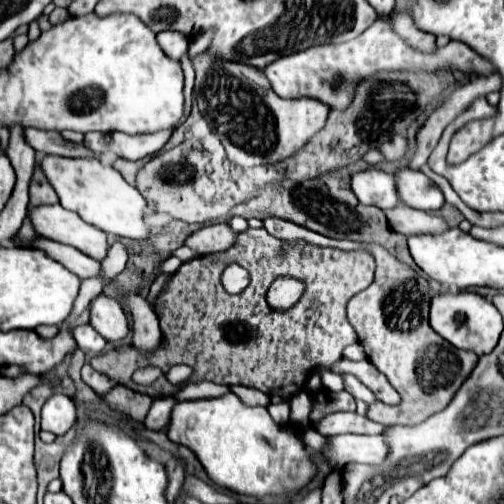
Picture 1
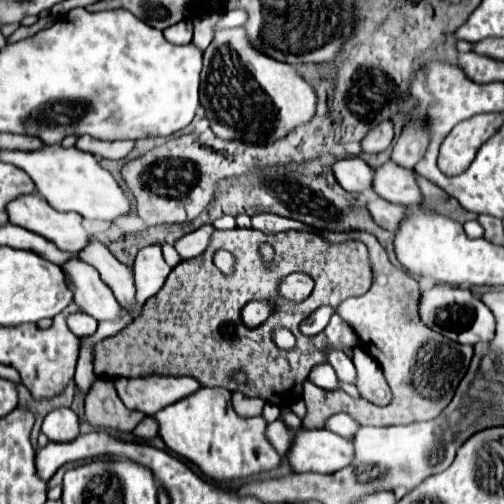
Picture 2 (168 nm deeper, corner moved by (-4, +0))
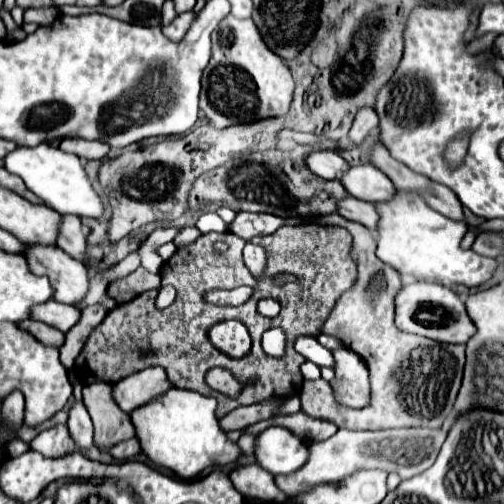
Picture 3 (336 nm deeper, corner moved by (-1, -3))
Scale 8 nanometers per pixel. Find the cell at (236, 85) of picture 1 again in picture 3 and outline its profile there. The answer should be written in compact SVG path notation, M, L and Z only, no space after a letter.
M228 15L226 21L220 21L216 31L212 33L212 59L204 69L202 93L200 93L200 109L216 129L226 129L230 125L252 123L268 117L282 117L284 113L288 113L292 105L294 89L296 83L292 81L288 65L266 47L252 19L236 19Z

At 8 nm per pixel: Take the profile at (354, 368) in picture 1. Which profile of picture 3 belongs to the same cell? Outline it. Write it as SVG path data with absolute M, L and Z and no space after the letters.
M342 347L332 351L336 359L336 379L332 381L332 389L336 401L348 407L364 407L370 401L370 377L368 367L360 361L360 355Z

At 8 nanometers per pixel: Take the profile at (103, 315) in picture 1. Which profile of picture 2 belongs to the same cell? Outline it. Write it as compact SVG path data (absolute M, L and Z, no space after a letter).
M71 258L61 266L61 270L79 310L93 316L95 320L115 320L119 316L119 302L93 266L81 262L79 258Z

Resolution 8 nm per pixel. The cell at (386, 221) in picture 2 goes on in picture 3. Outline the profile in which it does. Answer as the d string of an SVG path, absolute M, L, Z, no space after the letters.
M348 197L348 199L342 199L338 203L338 213L350 221L356 221L356 223L362 223L364 227L368 227L370 231L376 231L378 227L378 213L376 213L376 207L368 201L360 201L360 199L354 199L354 197Z

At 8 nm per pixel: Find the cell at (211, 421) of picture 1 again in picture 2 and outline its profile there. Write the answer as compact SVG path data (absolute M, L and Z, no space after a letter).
M199 388L197 392L189 394L187 398L159 410L153 414L153 418L157 420L159 424L159 436L163 438L165 446L191 460L193 464L197 464L197 468L213 478L213 480L233 480L233 478L241 478L241 476L251 476L251 474L259 474L263 470L271 470L275 466L279 466L279 454L275 452L275 448L267 442L265 438L265 426L267 422L261 418L261 416L255 416L255 418L239 418L235 412L233 412L233 406L231 406L231 392L223 390L223 388Z

